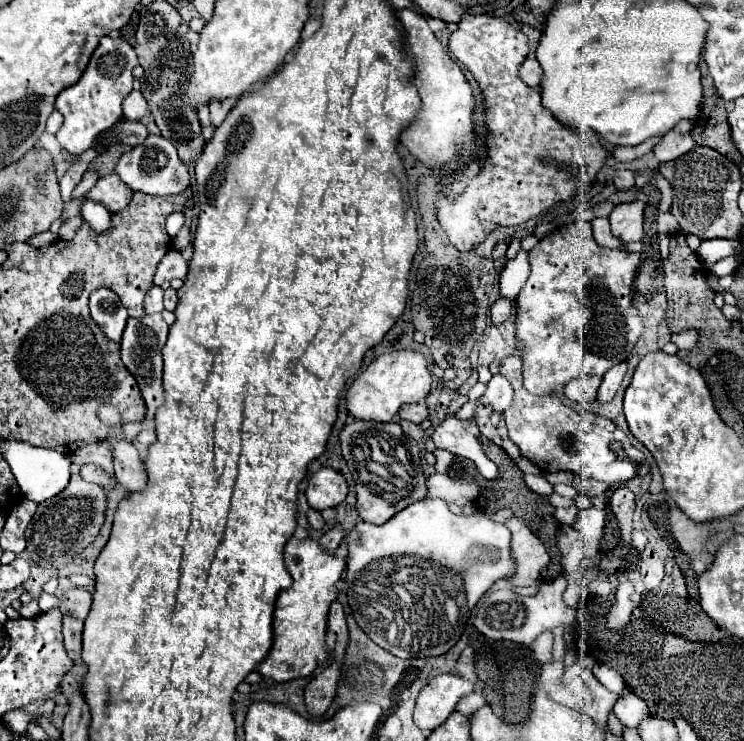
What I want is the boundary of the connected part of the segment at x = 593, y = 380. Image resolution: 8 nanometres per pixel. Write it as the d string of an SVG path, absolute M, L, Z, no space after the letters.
M589 375L589 377L575 379L575 381L567 383L567 387L563 387L563 393L565 393L567 399L571 399L579 405L587 405L587 403L595 401L599 385L601 385L601 377L599 375Z

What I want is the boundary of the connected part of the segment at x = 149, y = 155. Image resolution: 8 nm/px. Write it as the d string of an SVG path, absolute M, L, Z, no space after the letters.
M147 135L143 145L133 147L123 153L115 163L115 173L129 185L133 191L143 191L147 195L177 195L191 187L191 177L187 165L177 157L175 145L161 135Z

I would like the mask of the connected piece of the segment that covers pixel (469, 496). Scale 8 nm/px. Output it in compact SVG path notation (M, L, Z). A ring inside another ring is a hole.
M433 473L431 477L427 477L427 497L439 497L449 505L467 505L477 497L477 493L479 485L475 481L451 479L441 473Z

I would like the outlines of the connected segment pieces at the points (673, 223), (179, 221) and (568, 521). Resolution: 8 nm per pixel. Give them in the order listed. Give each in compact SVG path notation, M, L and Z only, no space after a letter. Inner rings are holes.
M670 212L659 213L657 218L657 232L672 234L680 230L680 225Z
M175 212L169 215L166 219L166 230L171 238L177 235L179 229L183 227L185 223L185 216L182 212Z
M571 505L571 507L565 507L565 509L557 509L555 511L555 517L561 523L565 523L565 525L573 525L575 519L577 519L577 513L579 513L579 509L575 505Z

